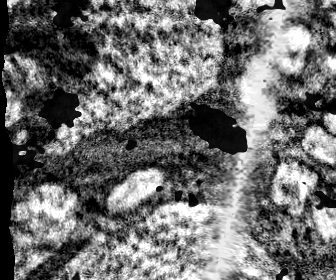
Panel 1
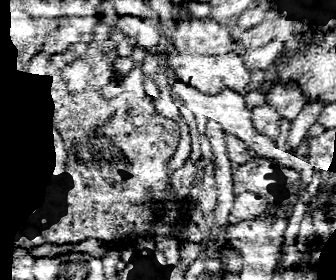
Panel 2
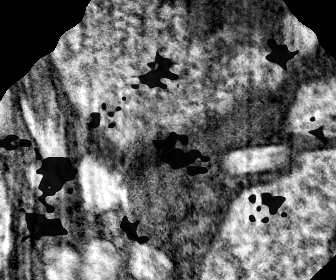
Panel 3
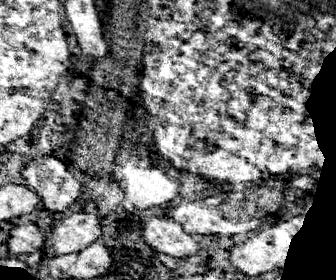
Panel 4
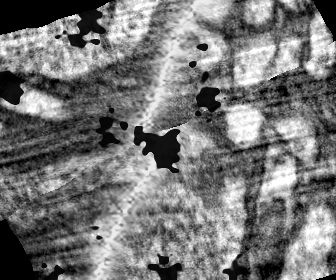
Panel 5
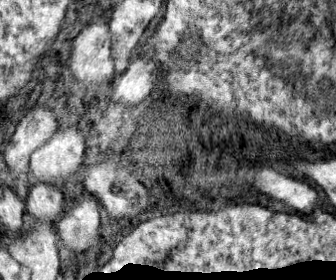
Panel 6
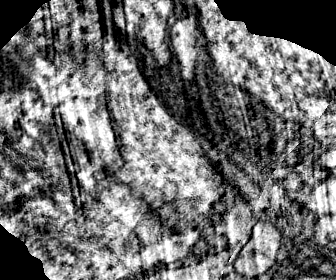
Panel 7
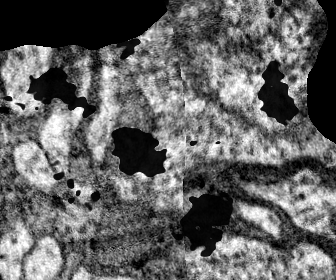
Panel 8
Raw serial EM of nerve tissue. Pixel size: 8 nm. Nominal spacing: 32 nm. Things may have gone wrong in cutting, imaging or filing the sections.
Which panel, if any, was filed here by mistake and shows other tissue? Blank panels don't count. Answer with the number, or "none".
2

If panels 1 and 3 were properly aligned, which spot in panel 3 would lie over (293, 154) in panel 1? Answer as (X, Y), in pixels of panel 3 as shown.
(123, 242)

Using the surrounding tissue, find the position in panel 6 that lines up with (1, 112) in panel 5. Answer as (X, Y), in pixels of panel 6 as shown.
(312, 185)

